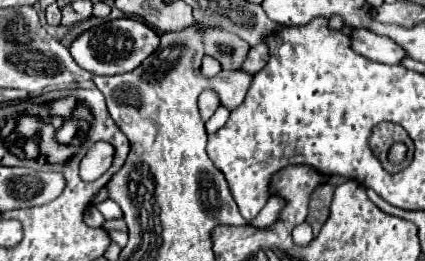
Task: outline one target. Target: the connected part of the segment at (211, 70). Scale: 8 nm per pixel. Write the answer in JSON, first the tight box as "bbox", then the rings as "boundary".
{"bbox":[201,55,222,76],"boundary":[[[205,55],[202,60],[201,72],[205,72],[207,76],[215,76],[222,70],[217,60],[211,60],[210,56]]]}

